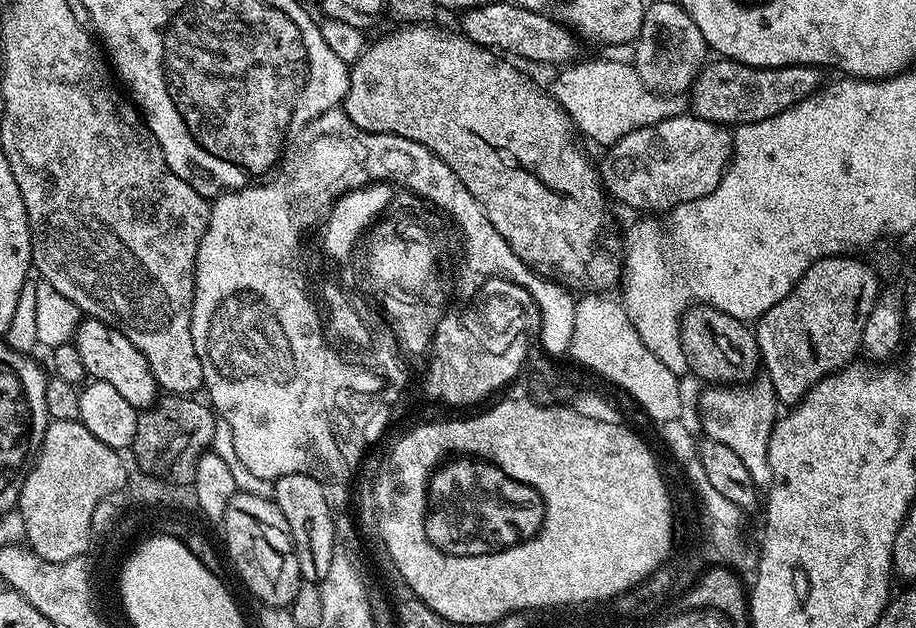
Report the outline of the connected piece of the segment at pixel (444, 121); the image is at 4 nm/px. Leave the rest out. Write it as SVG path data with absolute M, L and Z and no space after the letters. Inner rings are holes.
M406 24L397 27L397 32L392 32L389 36L384 36L381 40L373 39L369 43L368 47L364 49L364 53L357 58L350 66L348 74L348 92L344 95L343 109L347 116L350 118L350 122L354 122L354 126L358 126L362 130L367 132L392 132L396 136L402 138L410 138L414 142L418 142L422 146L426 146L434 153L438 158L442 158L446 162L446 166L450 166L450 170L454 170L454 174L458 174L458 178L462 182L462 186L466 186L466 190L470 190L470 194L474 194L474 198L482 206L482 210L486 210L486 218L490 218L490 222L494 226L494 230L498 230L498 234L502 234L502 238L506 238L506 246L510 246L510 250L514 250L514 254L518 254L518 258L522 258L525 268L533 268L539 276L547 276L549 280L557 280L560 284L563 284L565 288L569 290L577 290L576 288L584 288L585 293L611 293L611 288L621 283L622 280L622 269L624 267L624 254L622 251L622 240L616 232L612 229L612 216L608 213L608 203L610 203L609 197L604 191L604 181L600 179L600 173L595 163L591 164L588 161L586 153L580 149L581 141L578 139L578 133L575 124L573 124L570 114L566 114L564 109L559 102L556 101L556 97L552 95L551 91L539 88L530 77L524 72L519 72L515 68L511 59L505 58L503 55L497 54L493 49L483 48L478 46L478 42L470 42L470 38L466 38L459 31L447 32L444 28L436 28L432 24Z

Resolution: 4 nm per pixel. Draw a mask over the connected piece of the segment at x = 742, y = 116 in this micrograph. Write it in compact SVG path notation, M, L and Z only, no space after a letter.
M713 59L700 69L695 84L690 89L690 108L703 120L725 126L739 126L762 122L798 106L822 87L821 69L811 64L795 64L785 68L755 68L737 60Z

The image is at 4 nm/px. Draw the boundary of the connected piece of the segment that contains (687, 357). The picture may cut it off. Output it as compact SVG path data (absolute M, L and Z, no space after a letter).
M693 306L680 317L680 354L686 368L708 386L744 386L757 379L762 368L755 331L745 321L707 306Z

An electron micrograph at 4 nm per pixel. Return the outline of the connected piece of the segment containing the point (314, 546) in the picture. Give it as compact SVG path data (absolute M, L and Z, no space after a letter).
M292 474L281 476L275 481L274 503L280 511L283 527L292 536L301 577L308 582L319 582L330 574L330 562L338 551L332 521L333 505L328 505L325 485L310 475Z

